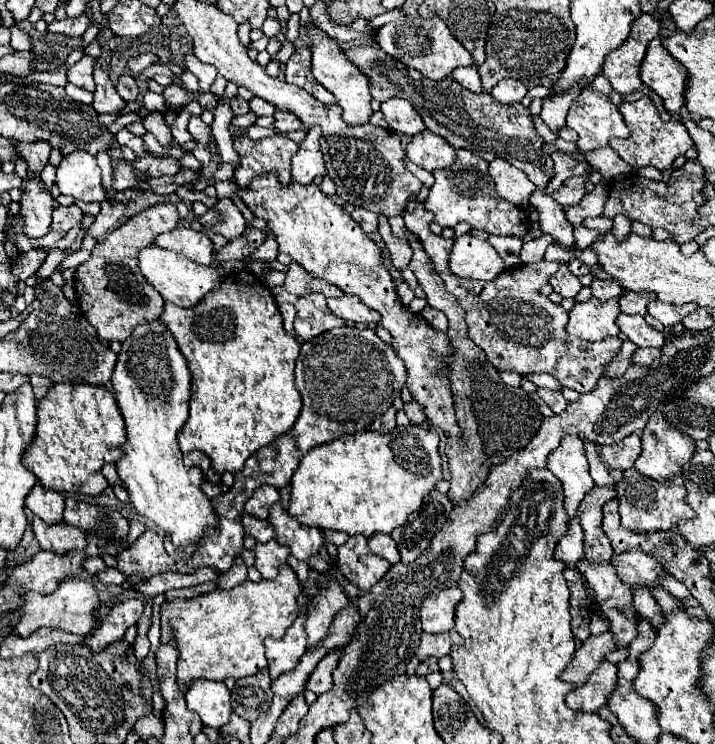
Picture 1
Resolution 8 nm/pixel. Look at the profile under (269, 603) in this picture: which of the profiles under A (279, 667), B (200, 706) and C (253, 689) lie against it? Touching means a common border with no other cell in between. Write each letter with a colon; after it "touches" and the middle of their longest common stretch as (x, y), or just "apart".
A: touches (276, 638)
B: touches (206, 679)
C: touches (251, 675)

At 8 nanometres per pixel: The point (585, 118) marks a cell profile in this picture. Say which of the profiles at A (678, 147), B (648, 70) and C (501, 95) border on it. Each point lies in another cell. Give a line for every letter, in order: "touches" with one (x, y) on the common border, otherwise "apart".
A: touches (625, 125)
B: apart
C: apart

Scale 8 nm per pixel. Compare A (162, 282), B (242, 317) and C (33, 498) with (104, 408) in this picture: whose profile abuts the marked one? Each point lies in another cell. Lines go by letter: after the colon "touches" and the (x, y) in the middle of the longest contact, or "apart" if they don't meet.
A: apart
B: apart
C: touches (49, 489)

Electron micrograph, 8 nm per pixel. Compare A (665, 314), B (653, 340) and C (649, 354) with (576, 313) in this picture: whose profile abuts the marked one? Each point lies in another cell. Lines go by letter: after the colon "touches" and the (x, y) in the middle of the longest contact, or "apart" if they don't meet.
A: apart
B: touches (616, 322)
C: apart

